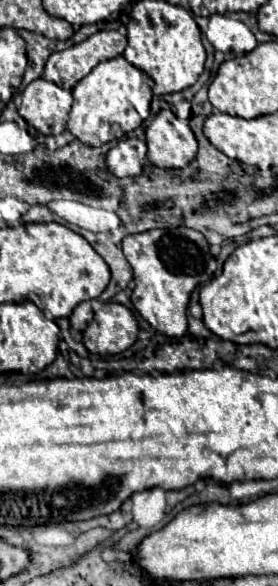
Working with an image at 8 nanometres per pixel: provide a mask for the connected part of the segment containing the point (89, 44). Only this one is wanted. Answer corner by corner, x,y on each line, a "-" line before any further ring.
100,30
76,46
54,52
46,62
42,78
72,90
96,64
120,56
124,48
126,38
120,32

